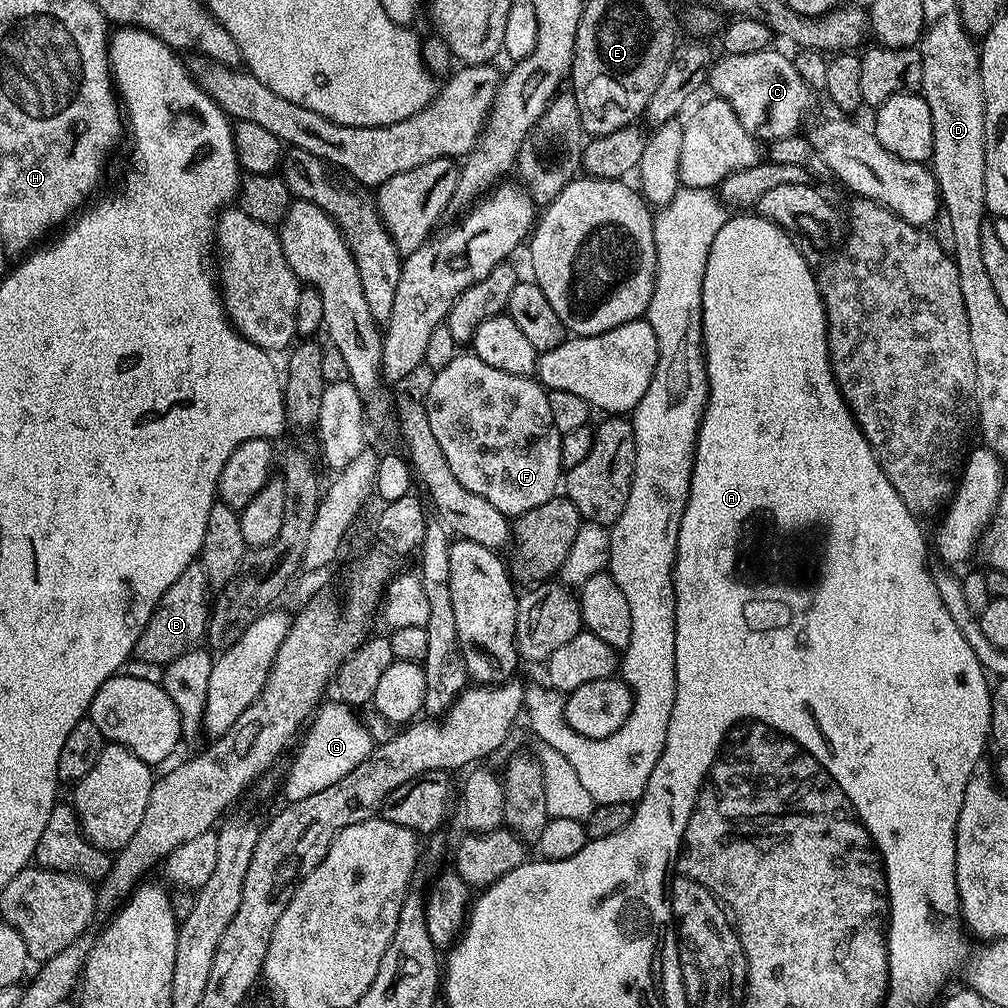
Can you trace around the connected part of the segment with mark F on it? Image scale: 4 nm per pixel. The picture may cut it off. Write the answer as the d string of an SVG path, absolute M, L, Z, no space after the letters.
M457 354L448 366L436 370L428 384L428 393L422 396L424 409L430 418L430 431L434 433L438 446L442 446L442 454L446 454L446 463L450 465L454 478L458 478L470 494L494 502L505 516L515 518L557 495L562 484L562 434L558 426L554 426L548 392L539 379L494 370L494 366L486 366L482 358L467 355Z

